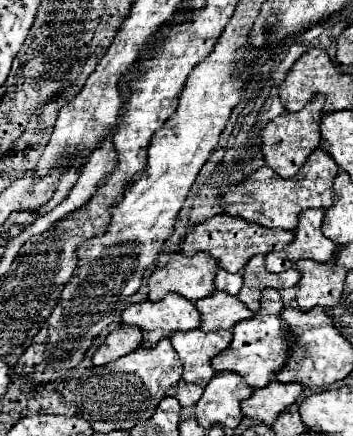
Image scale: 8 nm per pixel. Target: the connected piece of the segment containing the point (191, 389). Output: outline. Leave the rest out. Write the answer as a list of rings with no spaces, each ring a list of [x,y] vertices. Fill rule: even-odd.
[[[181,379],[177,385],[173,385],[173,389],[169,389],[169,391],[167,391],[167,395],[171,395],[171,397],[179,399],[181,407],[195,405],[195,403],[199,401],[201,393],[203,393],[203,389],[201,389],[201,387],[197,387],[197,385],[189,385],[189,383],[187,383],[187,381],[183,381],[183,379]]]

